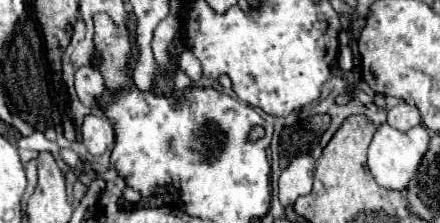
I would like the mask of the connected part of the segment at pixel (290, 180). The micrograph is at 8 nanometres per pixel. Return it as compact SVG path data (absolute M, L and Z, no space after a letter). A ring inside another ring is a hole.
M309 154L297 156L279 176L279 200L283 206L295 204L299 196L305 196L313 188L315 160Z

